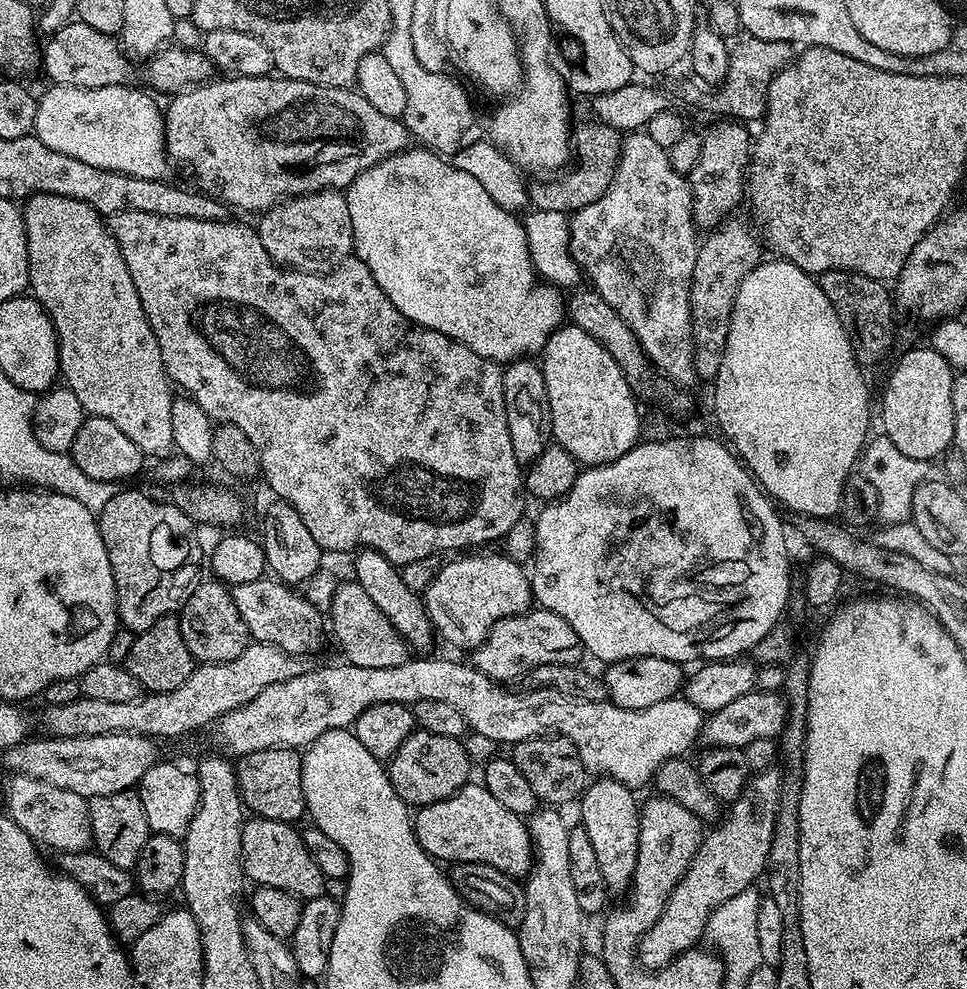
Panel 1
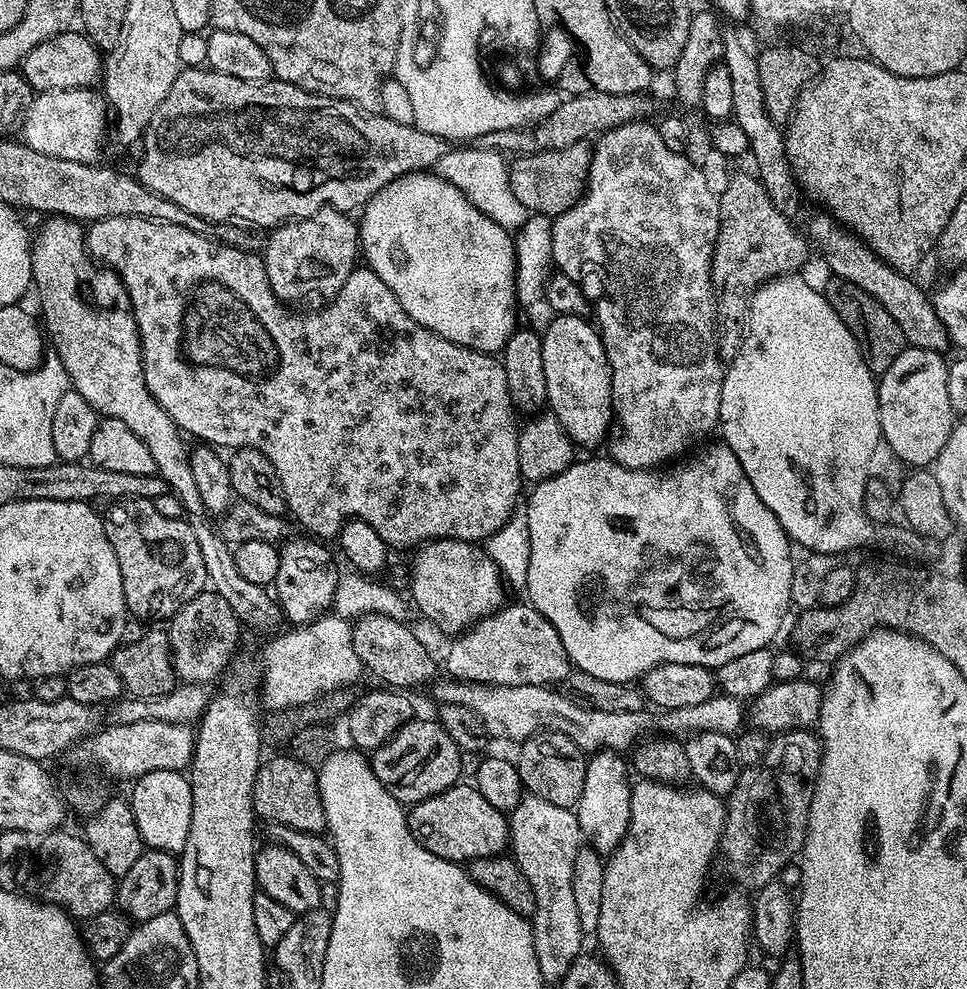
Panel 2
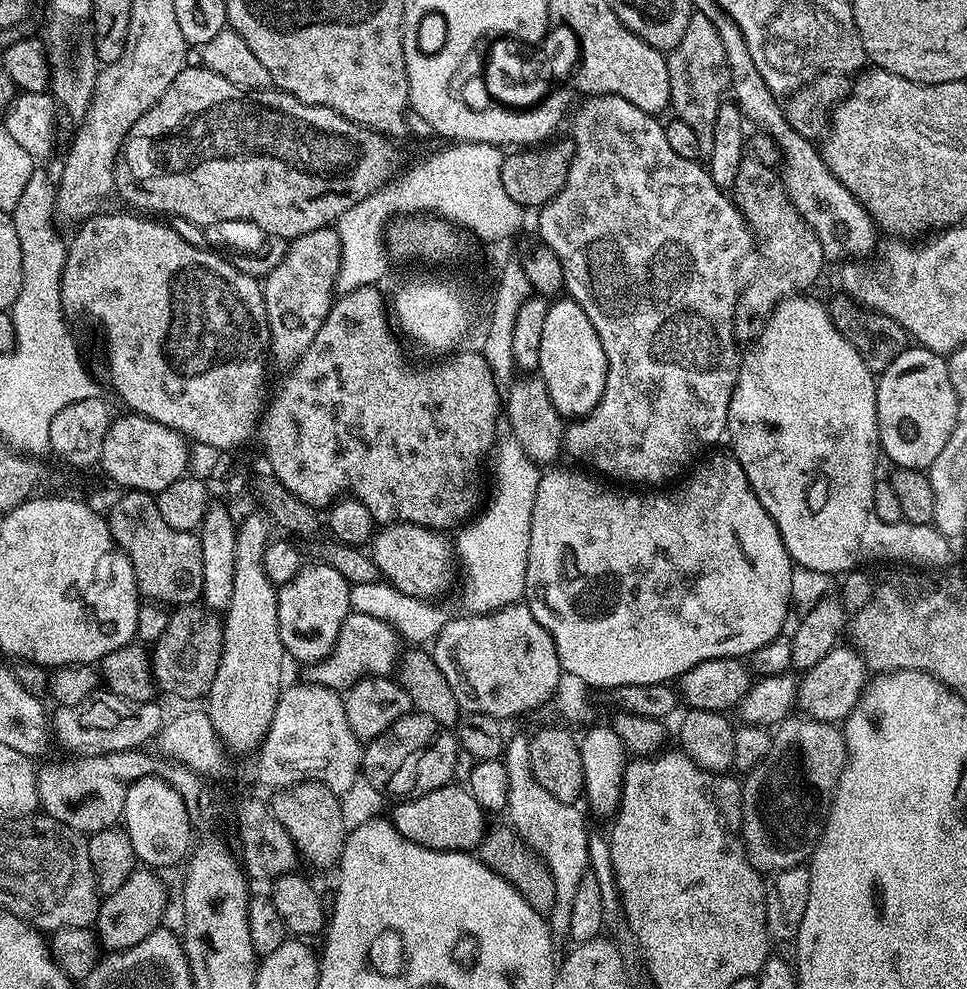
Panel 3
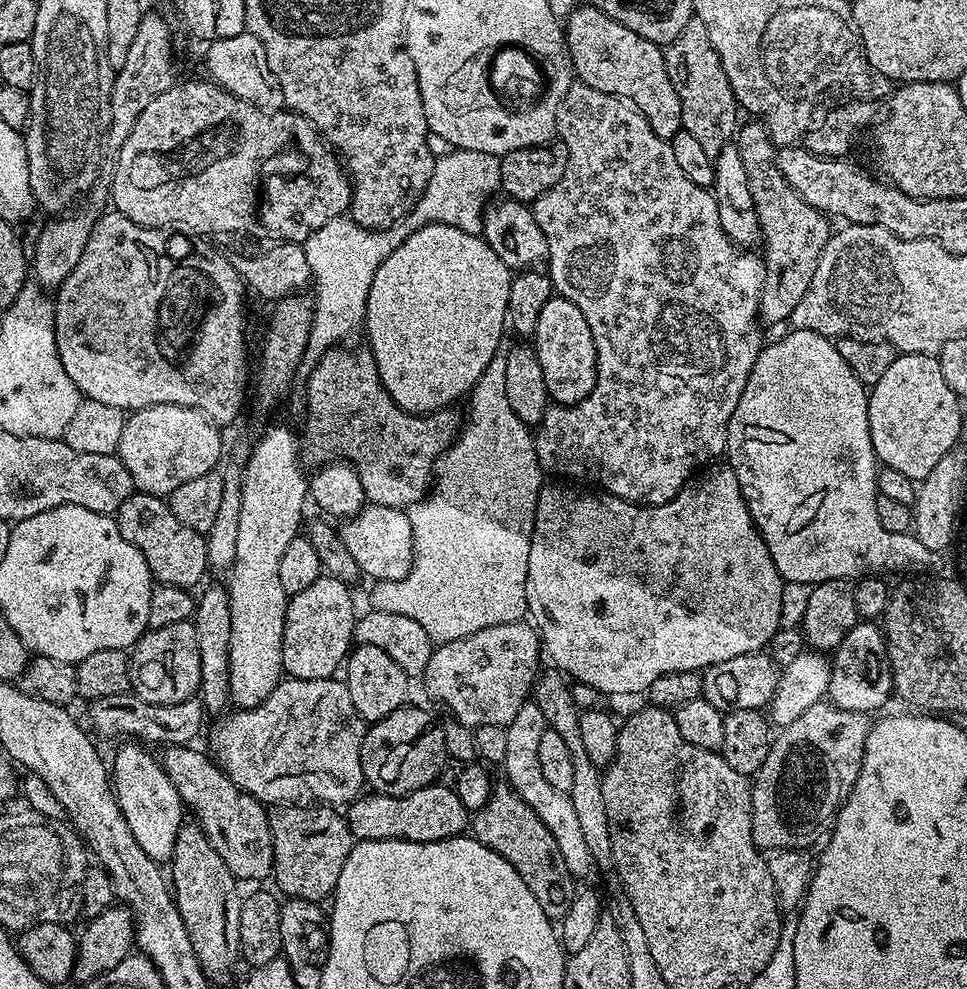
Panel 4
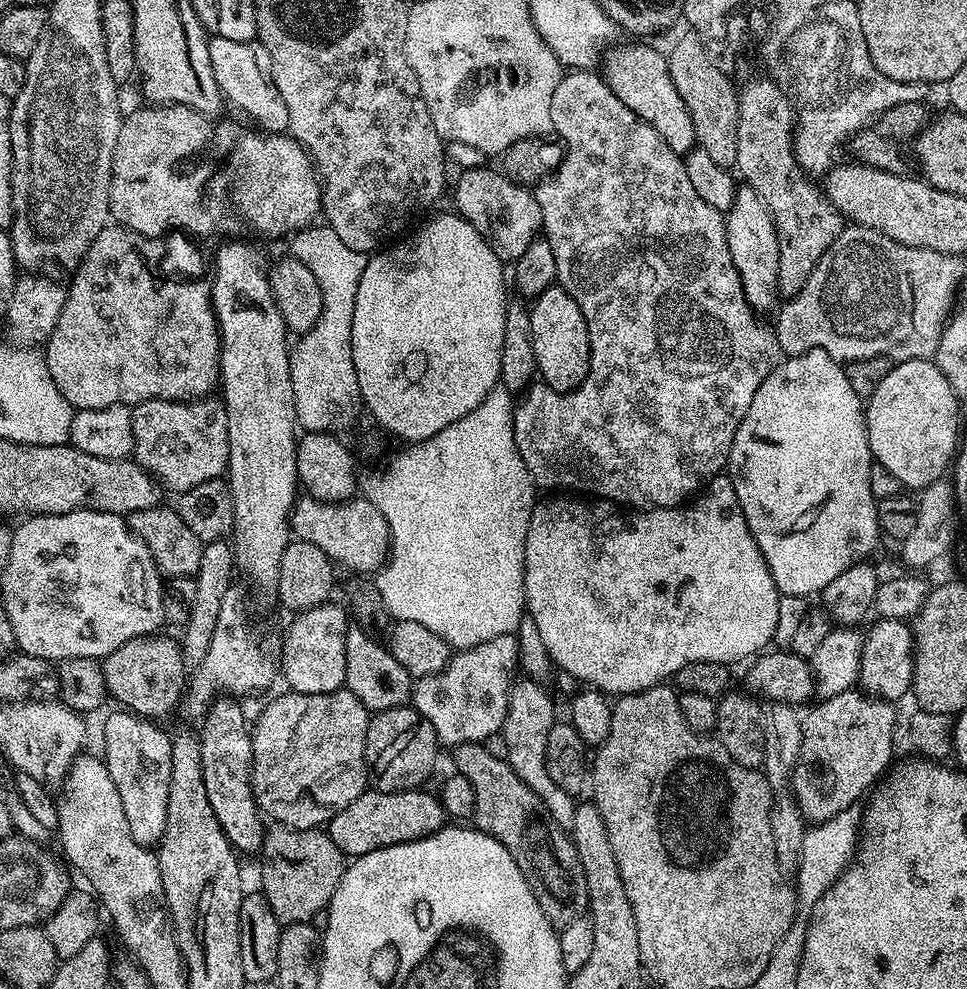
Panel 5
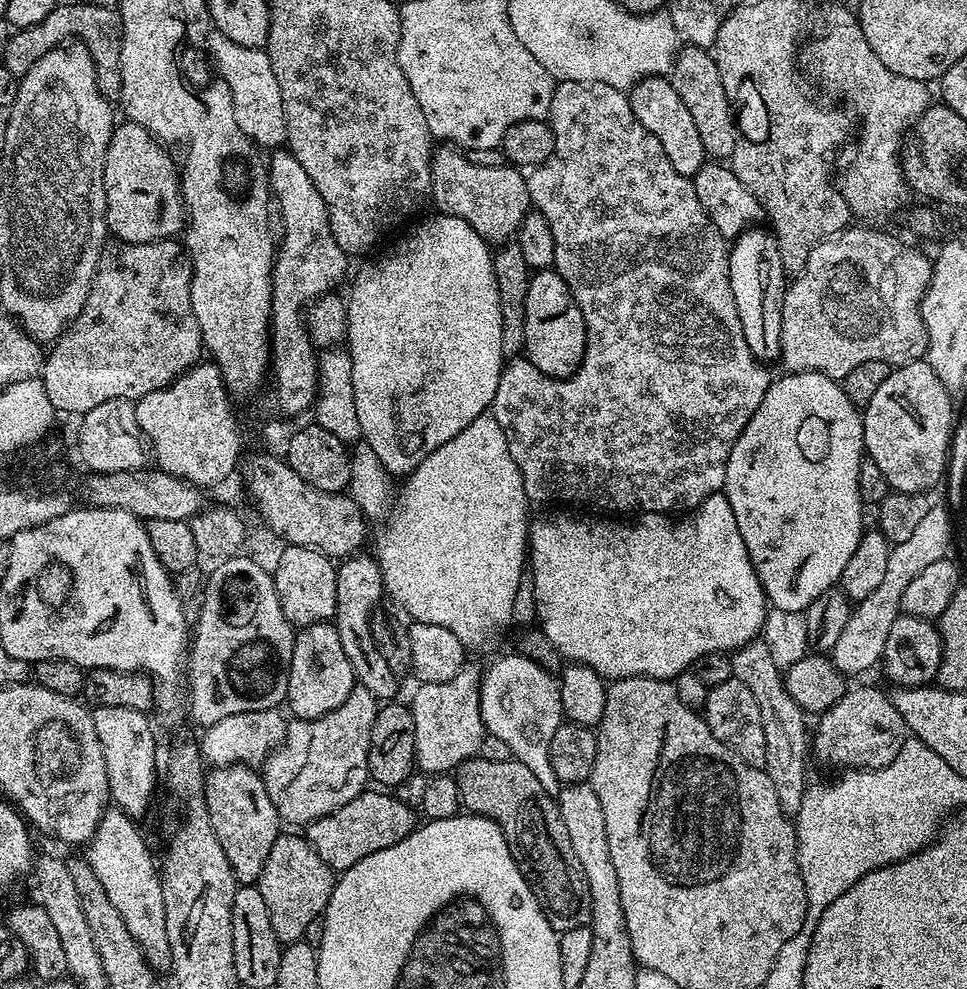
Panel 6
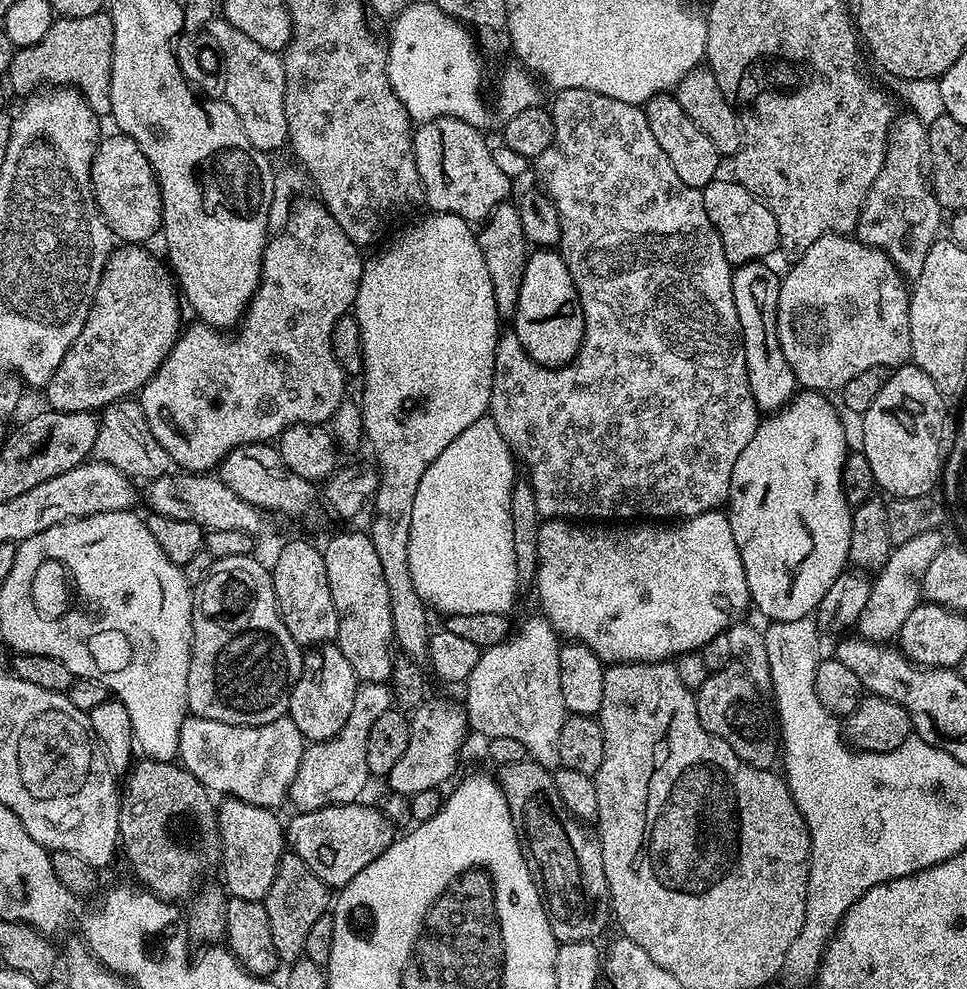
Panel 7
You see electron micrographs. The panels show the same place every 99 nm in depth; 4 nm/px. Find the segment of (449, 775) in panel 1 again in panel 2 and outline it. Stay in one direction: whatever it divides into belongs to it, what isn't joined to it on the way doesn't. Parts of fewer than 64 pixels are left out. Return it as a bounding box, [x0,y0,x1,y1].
[370,720,461,806]

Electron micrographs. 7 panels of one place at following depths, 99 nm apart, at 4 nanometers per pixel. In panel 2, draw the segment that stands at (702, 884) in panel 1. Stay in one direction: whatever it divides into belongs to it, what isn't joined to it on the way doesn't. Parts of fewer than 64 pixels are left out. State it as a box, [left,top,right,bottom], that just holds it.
[720,730,822,890]

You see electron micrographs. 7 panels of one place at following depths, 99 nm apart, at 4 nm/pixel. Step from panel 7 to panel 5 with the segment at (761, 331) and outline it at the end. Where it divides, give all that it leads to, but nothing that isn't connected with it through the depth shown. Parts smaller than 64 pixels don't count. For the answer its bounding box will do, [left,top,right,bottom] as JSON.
[724,187,778,313]

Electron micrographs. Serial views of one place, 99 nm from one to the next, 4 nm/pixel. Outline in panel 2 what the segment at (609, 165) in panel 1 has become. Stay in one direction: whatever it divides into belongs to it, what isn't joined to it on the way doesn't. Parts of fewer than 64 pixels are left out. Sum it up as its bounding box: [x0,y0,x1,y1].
[508,142,592,218]

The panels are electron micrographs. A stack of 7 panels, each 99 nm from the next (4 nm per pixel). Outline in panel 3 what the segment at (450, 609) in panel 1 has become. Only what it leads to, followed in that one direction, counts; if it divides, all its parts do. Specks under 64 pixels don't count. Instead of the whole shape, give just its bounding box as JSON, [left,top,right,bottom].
[370,524,454,598]

